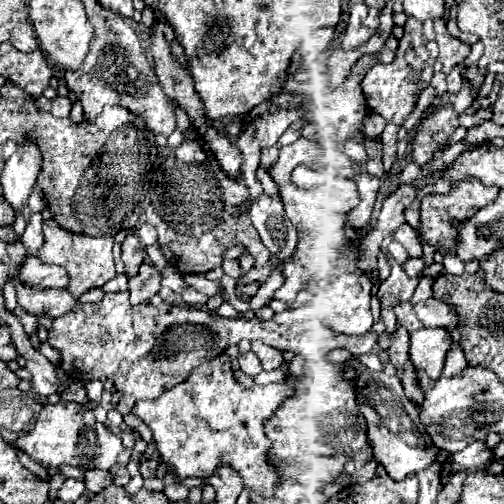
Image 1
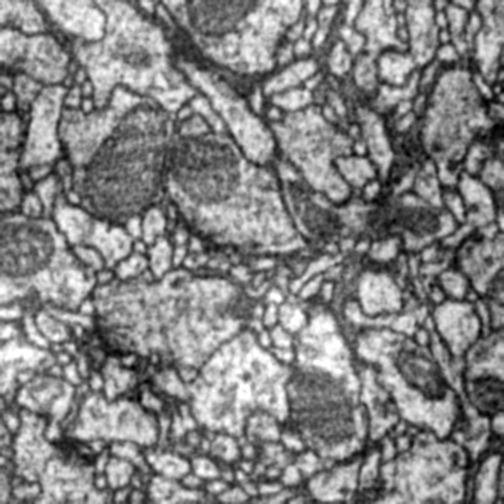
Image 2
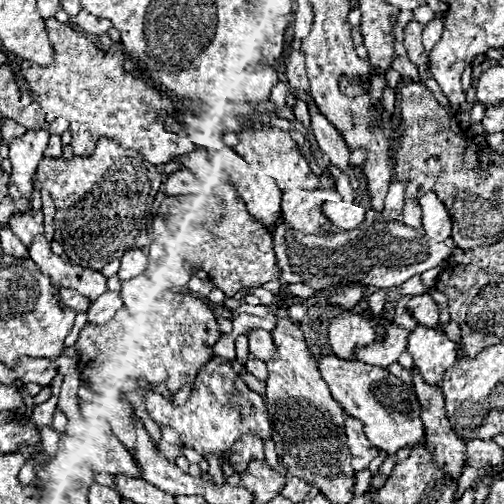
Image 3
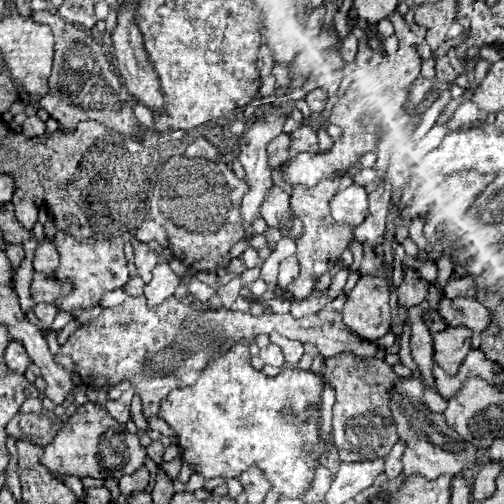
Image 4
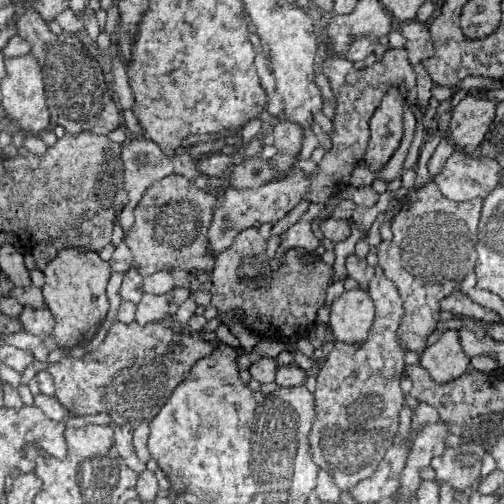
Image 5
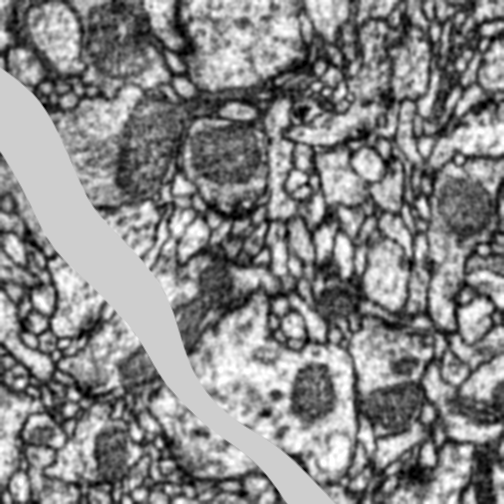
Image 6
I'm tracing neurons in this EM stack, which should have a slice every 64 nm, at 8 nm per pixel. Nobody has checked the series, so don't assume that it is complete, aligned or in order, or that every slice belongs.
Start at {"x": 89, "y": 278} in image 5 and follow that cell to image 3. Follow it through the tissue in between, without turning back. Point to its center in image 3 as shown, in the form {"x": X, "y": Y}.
{"x": 91, "y": 283}

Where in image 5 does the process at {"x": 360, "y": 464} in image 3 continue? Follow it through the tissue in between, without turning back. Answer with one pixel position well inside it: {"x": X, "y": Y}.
{"x": 359, "y": 396}

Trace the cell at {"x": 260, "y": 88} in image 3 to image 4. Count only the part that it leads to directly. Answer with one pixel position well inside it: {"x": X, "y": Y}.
{"x": 254, "y": 144}

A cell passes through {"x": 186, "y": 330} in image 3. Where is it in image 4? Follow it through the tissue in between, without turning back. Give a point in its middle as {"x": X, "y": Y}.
{"x": 160, "y": 349}

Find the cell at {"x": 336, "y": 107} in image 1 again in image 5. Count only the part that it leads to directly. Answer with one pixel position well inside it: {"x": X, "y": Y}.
{"x": 360, "y": 92}

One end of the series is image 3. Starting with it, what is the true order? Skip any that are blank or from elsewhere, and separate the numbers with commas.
3, 2, 1, 4, 6, 5

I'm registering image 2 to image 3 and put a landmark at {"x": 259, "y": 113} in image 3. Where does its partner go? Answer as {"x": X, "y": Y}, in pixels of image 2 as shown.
{"x": 294, "y": 91}

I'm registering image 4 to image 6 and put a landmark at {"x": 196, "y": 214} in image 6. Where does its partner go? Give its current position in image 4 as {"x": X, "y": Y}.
{"x": 162, "y": 257}

